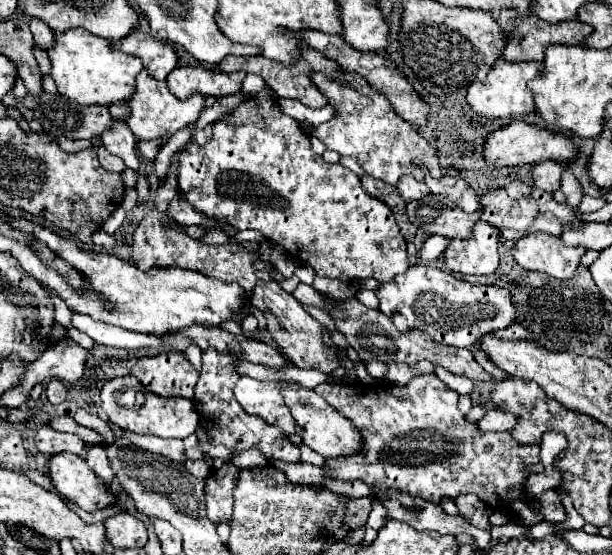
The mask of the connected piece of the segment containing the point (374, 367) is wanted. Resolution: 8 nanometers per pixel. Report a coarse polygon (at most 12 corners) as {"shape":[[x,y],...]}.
{"shape":[[373,359],[365,363],[367,373],[375,379],[385,377],[385,363]]}

